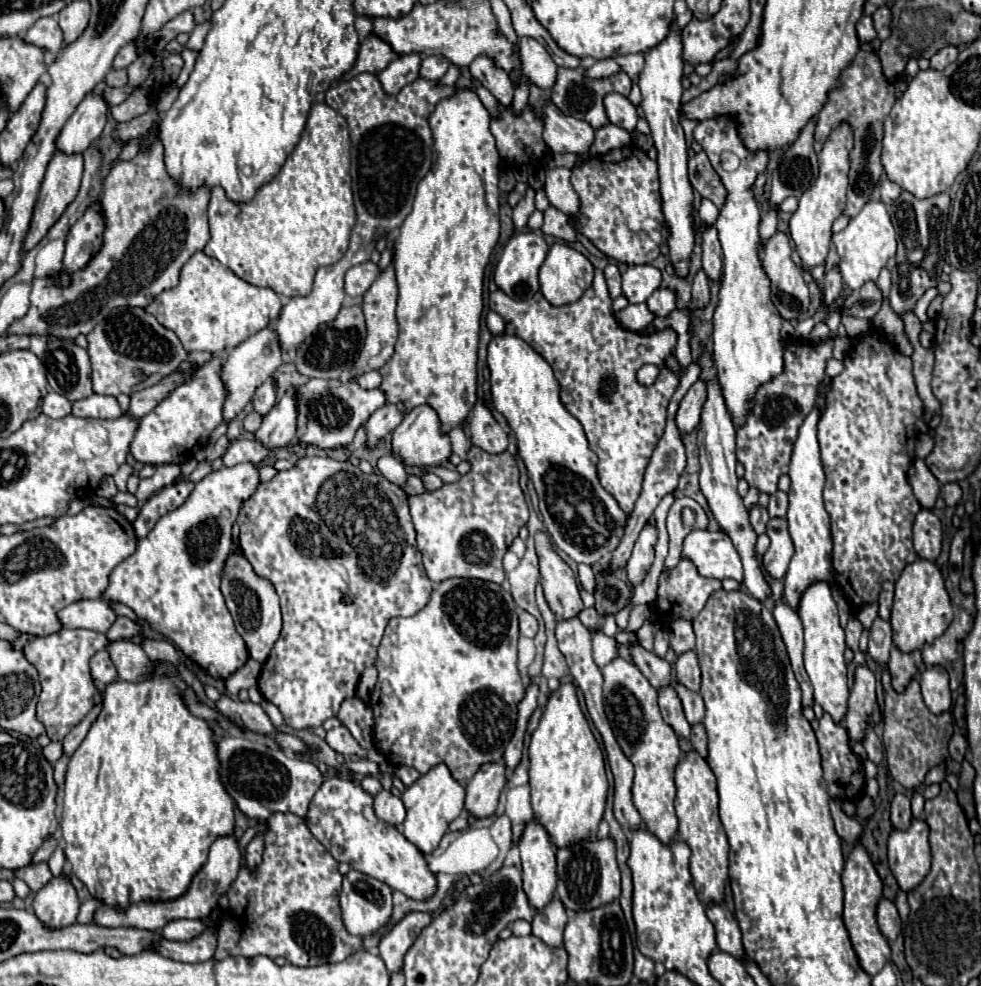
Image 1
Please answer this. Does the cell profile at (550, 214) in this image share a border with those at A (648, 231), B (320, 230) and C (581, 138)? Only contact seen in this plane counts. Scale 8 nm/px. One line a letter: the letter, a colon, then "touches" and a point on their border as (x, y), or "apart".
A: touches (571, 224)
B: apart
C: apart

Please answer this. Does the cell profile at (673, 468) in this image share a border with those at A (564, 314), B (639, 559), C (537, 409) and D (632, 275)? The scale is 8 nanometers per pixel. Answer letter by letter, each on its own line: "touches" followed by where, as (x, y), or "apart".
A: touches (655, 446)
B: touches (633, 546)
C: touches (619, 539)
D: apart

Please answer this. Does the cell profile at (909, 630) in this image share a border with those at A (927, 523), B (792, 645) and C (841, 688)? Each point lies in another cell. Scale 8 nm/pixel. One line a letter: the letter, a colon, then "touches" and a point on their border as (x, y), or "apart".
A: touches (927, 559)
B: apart
C: apart

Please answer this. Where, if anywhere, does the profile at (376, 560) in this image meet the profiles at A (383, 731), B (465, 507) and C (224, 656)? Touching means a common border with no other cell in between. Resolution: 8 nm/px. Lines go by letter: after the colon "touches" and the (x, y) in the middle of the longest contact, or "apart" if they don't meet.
A: touches (400, 616)
B: touches (416, 542)
C: touches (245, 500)

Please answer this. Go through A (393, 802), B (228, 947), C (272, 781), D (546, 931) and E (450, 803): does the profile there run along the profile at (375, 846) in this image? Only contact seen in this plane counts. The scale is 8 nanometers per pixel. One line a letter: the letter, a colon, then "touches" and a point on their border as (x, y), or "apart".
A: touches (380, 818)
B: touches (319, 841)
C: touches (312, 798)
D: apart
E: touches (411, 842)

